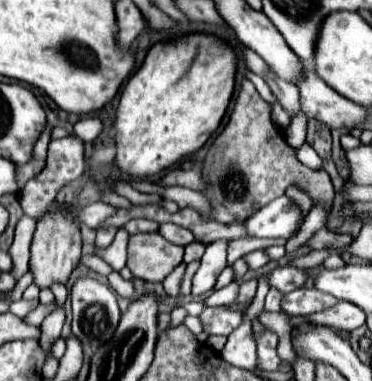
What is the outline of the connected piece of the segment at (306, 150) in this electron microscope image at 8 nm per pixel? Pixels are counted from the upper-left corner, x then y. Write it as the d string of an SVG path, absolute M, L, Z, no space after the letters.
M304 143L304 145L300 145L300 147L296 149L296 153L298 153L298 159L300 159L304 165L308 165L310 169L318 169L318 167L320 167L320 157L318 157L318 153L312 149L312 145Z

